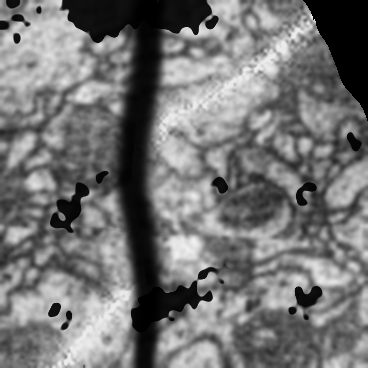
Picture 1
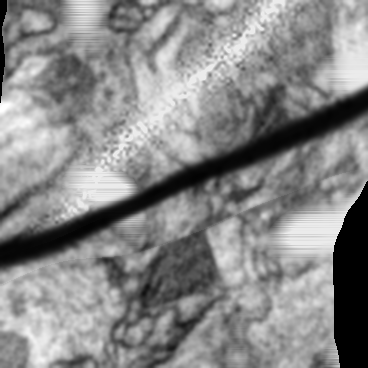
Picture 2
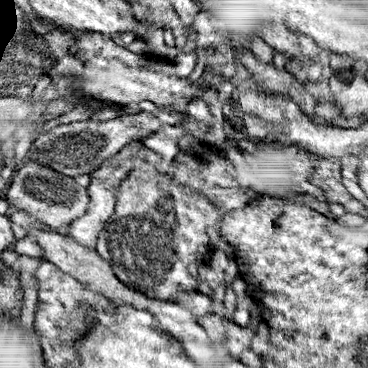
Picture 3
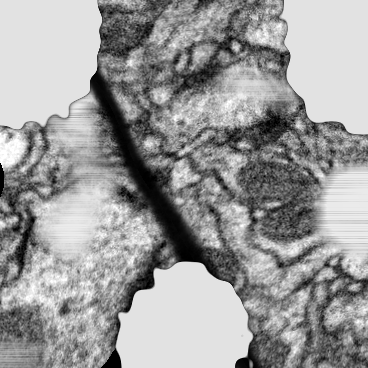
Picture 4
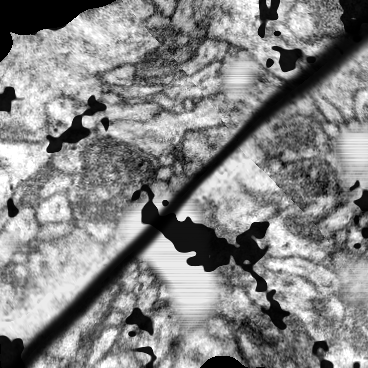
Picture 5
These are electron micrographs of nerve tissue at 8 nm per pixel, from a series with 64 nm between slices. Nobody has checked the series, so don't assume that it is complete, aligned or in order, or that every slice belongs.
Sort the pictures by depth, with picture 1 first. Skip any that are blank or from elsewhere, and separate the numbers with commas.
1, 5, 2, 4, 3

